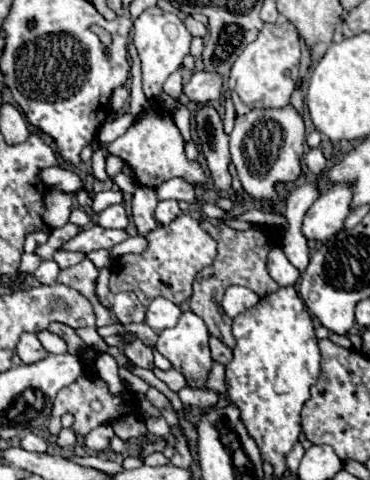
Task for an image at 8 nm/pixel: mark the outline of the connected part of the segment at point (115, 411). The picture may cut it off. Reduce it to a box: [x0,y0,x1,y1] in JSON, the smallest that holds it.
[49,374,135,436]

